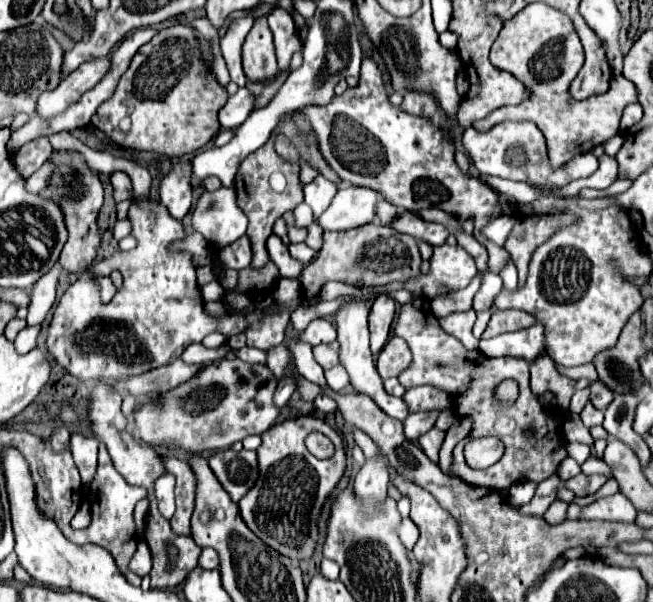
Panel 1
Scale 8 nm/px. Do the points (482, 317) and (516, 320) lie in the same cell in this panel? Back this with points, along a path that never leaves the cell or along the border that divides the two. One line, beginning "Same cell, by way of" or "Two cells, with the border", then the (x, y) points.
Two cells, with the border (481, 339), (483, 332), (485, 332), (485, 330), (487, 329), (487, 324), (489, 323), (492, 314), (491, 310)

